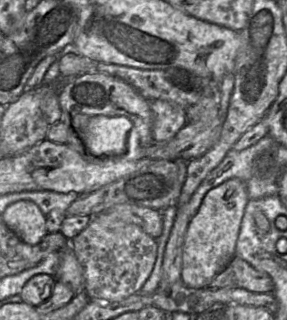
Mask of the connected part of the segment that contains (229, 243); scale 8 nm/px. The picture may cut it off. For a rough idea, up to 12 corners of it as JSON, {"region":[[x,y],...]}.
{"region":[[229,179],[203,198],[182,282],[206,288],[235,256],[248,202]]}

